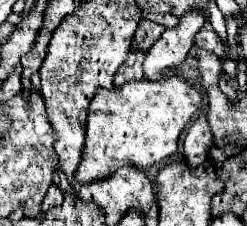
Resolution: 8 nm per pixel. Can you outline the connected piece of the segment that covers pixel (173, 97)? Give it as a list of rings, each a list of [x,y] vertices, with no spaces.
[[[177,70],[161,82],[139,80],[123,88],[99,90],[89,106],[83,158],[77,166],[75,180],[79,184],[93,184],[109,178],[123,166],[147,168],[169,158],[177,152],[179,136],[199,108],[199,90],[189,86]]]

